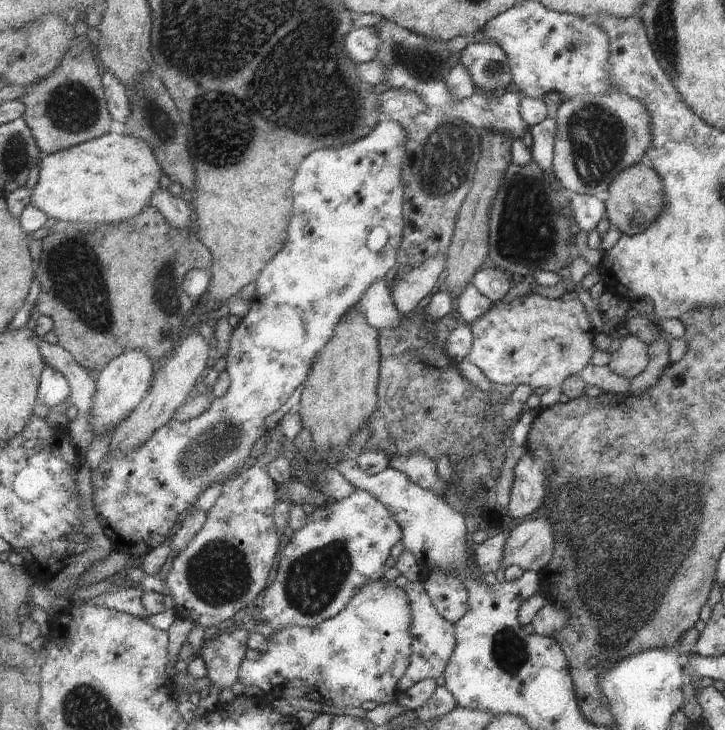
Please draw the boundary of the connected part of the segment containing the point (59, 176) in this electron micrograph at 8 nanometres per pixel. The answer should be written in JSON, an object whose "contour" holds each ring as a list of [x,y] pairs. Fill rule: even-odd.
{"contour":[[[107,133],[83,144],[56,152],[44,154],[37,184],[33,187],[32,203],[58,221],[94,222],[113,224],[130,221],[152,206],[154,194],[160,189],[159,180],[165,174],[152,147],[143,139],[127,135]]]}

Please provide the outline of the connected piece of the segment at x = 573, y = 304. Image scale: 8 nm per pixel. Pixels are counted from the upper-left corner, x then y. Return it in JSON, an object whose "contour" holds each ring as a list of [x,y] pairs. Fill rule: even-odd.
{"contour":[[[533,293],[517,297],[509,303],[497,302],[479,320],[471,325],[473,346],[466,360],[477,366],[491,382],[497,384],[529,385],[540,391],[562,388],[566,378],[578,375],[588,364],[594,349],[591,341],[595,334],[585,306],[575,297],[549,299]]]}

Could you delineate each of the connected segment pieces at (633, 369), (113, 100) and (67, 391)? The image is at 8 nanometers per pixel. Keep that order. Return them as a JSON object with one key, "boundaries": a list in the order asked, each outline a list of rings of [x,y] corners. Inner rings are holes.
{"boundaries":[[[[631,334],[621,337],[619,347],[609,355],[609,370],[628,379],[641,374],[648,363],[647,347]]],[[[105,70],[102,77],[110,113],[114,120],[125,126],[132,115],[132,99],[129,92],[126,86],[109,71]]],[[[48,364],[40,378],[40,390],[37,404],[45,404],[48,408],[55,408],[63,402],[70,404],[71,388],[67,377]]]]}

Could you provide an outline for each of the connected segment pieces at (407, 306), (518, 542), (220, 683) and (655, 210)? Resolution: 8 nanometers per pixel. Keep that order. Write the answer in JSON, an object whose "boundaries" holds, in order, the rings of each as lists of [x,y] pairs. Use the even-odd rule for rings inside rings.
{"boundaries":[[[[439,254],[425,261],[421,266],[411,268],[407,274],[397,278],[390,286],[390,293],[397,310],[409,314],[415,310],[423,298],[431,294],[433,286],[437,286],[439,276],[447,267],[447,254]]],[[[535,518],[521,523],[510,532],[504,549],[502,571],[511,566],[519,566],[524,572],[540,573],[553,559],[556,546],[552,522],[545,518]]],[[[231,629],[220,632],[212,641],[204,641],[199,654],[205,662],[207,677],[214,686],[222,690],[239,681],[240,666],[249,650],[247,636],[250,633],[253,631]]],[[[639,162],[617,173],[606,191],[605,217],[623,235],[636,235],[643,232],[657,218],[664,205],[664,192],[659,175],[652,168]]]]}

